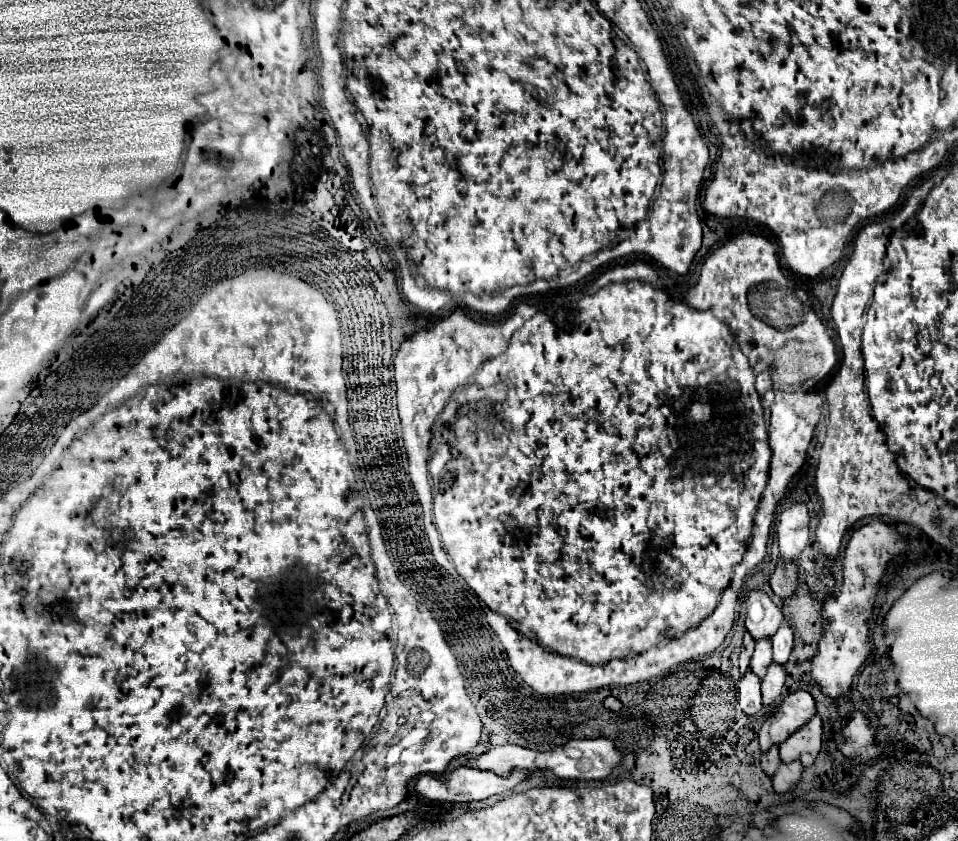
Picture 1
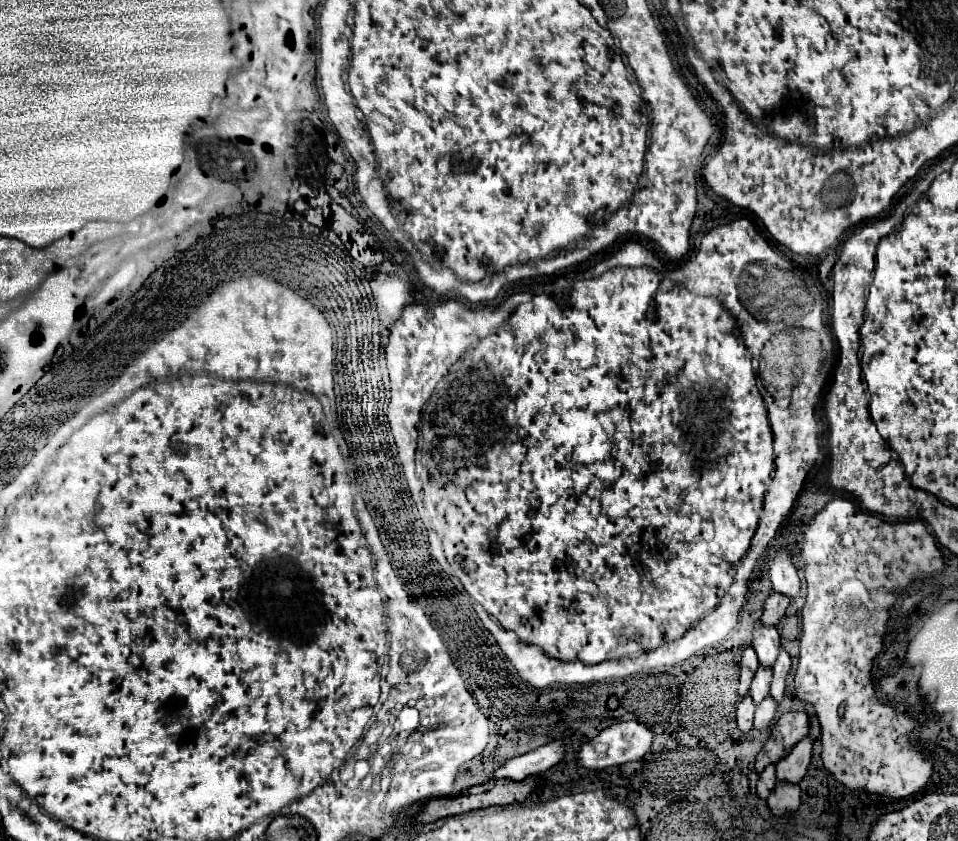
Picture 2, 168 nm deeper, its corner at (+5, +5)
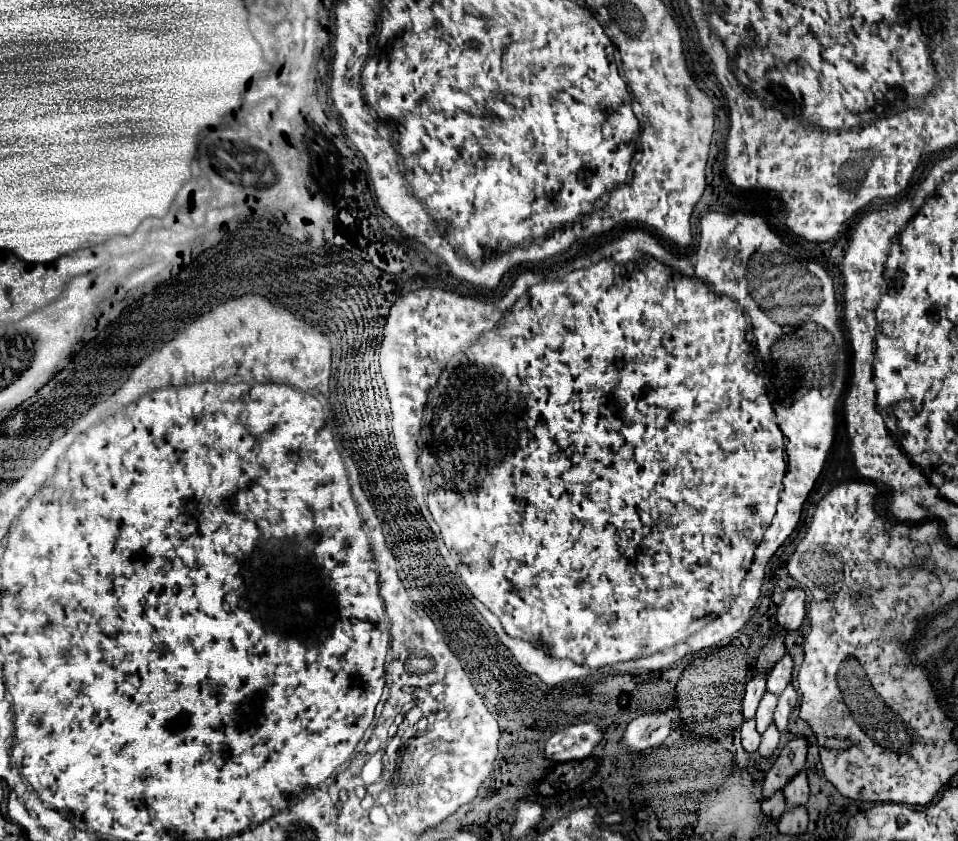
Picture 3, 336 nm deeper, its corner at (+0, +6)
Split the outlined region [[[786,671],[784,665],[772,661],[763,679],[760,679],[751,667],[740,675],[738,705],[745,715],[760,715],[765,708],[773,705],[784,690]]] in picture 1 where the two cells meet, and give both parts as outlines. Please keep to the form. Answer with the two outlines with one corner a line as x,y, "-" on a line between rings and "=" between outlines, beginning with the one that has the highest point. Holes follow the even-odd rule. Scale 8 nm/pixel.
772,661
763,679
761,679
762,703
764,708
776,702
775,700
779,698
779,695
781,695
781,692
784,690
785,681
786,671
784,665
=
751,667
740,675
738,689
738,705
745,715
760,715
765,712
762,703
761,679

